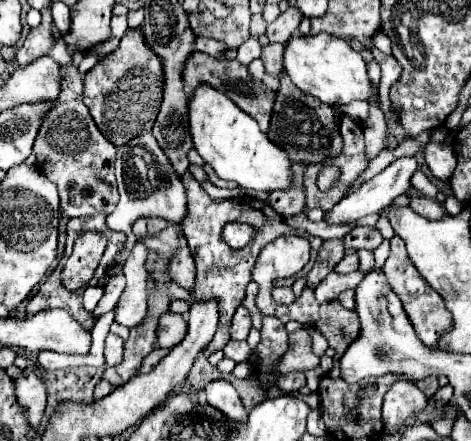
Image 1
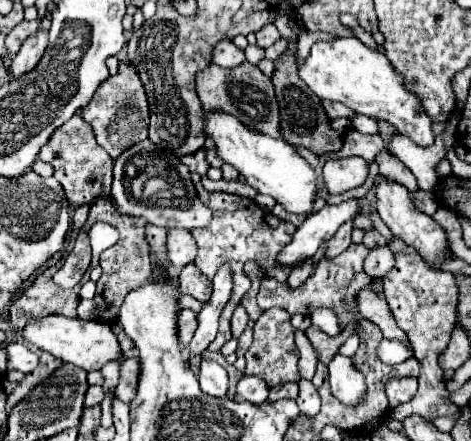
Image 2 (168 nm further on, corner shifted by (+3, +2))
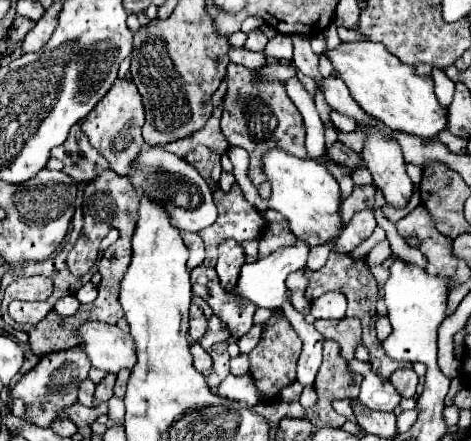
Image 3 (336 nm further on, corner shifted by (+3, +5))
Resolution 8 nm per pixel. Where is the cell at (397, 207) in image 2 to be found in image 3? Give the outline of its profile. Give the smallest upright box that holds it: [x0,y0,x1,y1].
[363,131,413,209]

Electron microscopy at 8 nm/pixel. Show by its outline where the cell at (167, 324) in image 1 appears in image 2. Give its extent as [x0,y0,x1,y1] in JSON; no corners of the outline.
[179,310,197,350]

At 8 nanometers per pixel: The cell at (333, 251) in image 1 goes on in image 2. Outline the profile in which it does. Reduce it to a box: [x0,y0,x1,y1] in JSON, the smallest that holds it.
[327,218,353,258]

